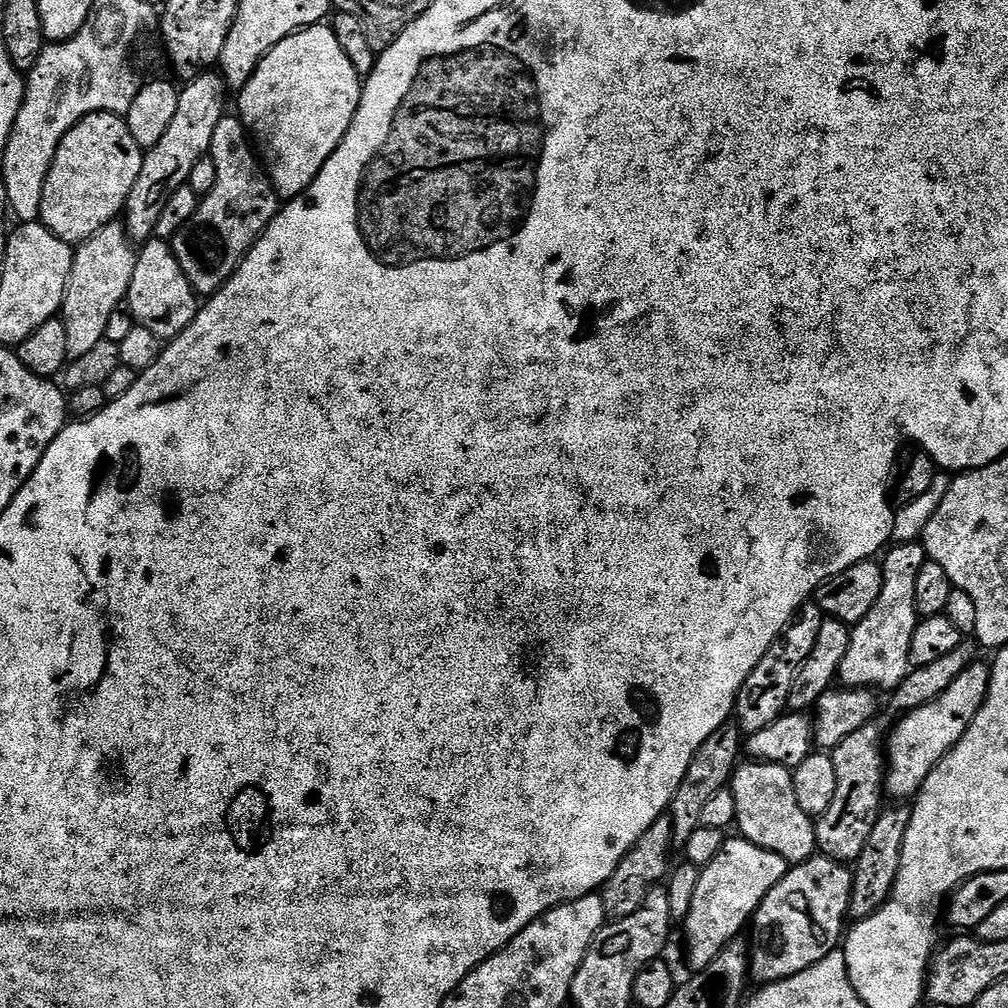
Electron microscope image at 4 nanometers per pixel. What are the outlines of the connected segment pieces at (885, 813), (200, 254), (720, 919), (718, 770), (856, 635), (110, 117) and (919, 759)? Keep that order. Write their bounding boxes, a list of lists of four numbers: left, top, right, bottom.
[[848,806,912,921],[170,114,282,298],[682,838,789,970],[670,722,742,845],[838,542,926,690],[39,112,145,244],[886,663,992,802]]

